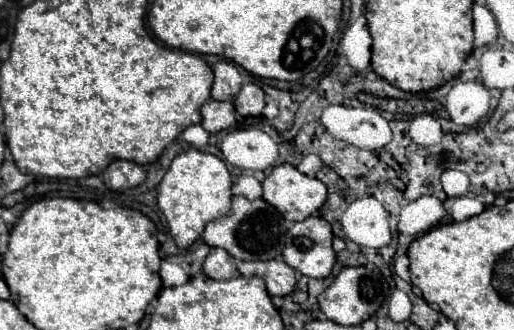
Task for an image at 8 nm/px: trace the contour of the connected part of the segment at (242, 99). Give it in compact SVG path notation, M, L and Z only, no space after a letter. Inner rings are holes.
M243 84L233 100L235 110L243 117L258 117L265 106L265 92L255 84Z

